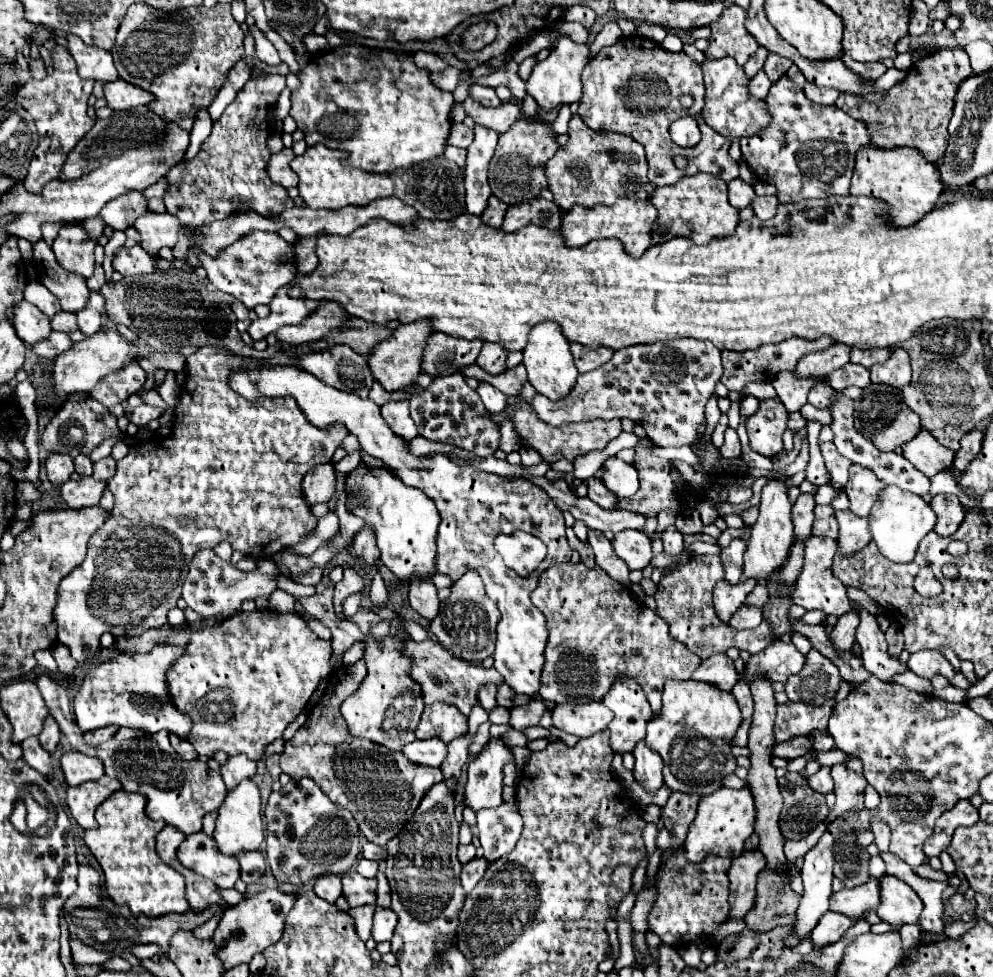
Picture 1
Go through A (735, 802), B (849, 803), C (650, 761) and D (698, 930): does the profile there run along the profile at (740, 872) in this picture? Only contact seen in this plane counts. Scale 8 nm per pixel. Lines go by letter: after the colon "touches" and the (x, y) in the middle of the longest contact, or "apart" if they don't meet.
A: touches (738, 854)
B: apart
C: apart
D: touches (729, 887)

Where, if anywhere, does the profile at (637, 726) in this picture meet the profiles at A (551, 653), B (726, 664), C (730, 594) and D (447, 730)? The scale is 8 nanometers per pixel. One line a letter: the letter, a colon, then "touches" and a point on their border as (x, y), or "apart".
A: touches (636, 683)
B: apart
C: apart
D: apart

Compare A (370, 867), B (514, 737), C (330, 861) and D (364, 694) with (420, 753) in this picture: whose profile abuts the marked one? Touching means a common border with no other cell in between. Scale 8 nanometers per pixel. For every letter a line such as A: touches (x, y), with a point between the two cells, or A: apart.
A: apart
B: apart
C: apart
D: touches (408, 743)

